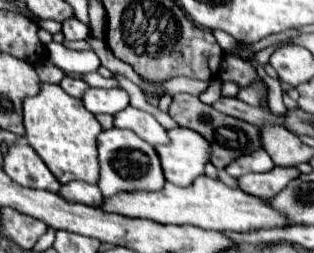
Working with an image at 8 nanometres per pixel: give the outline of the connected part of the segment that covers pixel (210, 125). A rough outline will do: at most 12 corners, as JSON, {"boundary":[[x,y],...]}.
{"boundary":[[191,93],[169,115],[201,133],[211,163],[225,169],[263,147],[259,127],[223,115]]}

